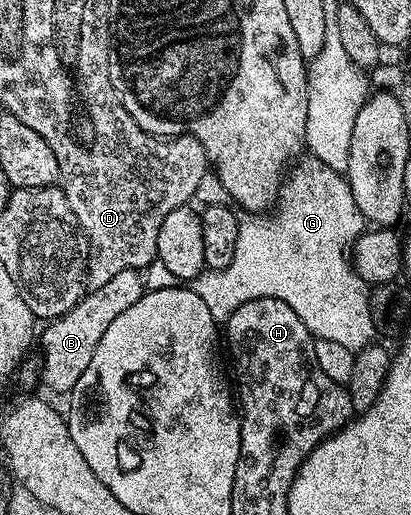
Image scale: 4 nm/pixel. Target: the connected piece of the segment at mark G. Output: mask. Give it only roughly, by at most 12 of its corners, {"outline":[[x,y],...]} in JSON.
{"outline":[[301,156],[234,259],[190,288],[217,323],[278,299],[313,338],[377,331],[347,180]]}

